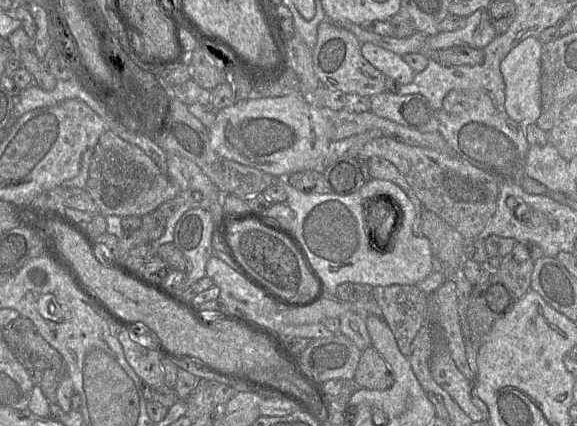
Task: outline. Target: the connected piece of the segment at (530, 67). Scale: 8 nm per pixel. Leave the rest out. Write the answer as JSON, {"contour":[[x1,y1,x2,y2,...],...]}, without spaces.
{"contour":[[528,37,516,45,502,60,500,70,505,83,505,110,520,124,536,123,541,113,541,52,542,44,536,37]]}

